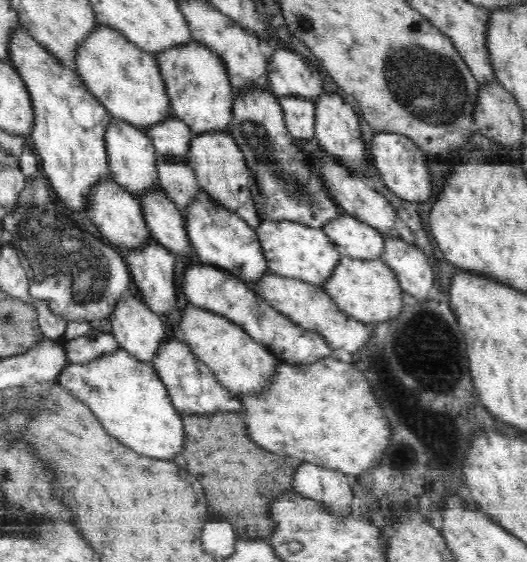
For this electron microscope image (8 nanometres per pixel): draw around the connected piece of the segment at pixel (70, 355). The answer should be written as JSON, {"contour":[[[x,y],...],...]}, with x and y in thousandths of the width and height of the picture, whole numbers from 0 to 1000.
{"contour":[[[176,585],[165,598],[133,605],[123,616],[123,628],[131,646],[167,648],[224,619],[228,616],[213,594]]]}

